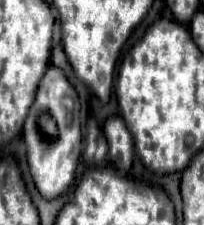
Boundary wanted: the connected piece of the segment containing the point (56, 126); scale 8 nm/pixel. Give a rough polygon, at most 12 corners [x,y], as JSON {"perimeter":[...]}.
{"perimeter":[[56,66],[24,122],[42,198],[76,182],[80,102]]}

